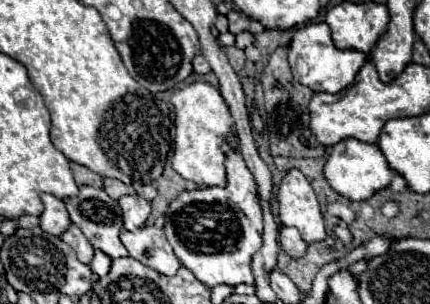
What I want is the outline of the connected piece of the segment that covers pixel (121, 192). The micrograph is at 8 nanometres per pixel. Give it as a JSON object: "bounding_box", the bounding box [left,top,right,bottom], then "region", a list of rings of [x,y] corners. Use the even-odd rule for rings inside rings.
{"bounding_box":[104,178,136,200],"region":[[[104,178],[104,190],[114,200],[118,200],[118,198],[122,198],[126,194],[136,194],[136,190],[132,186],[122,184],[120,180],[114,180],[114,178]]]}

